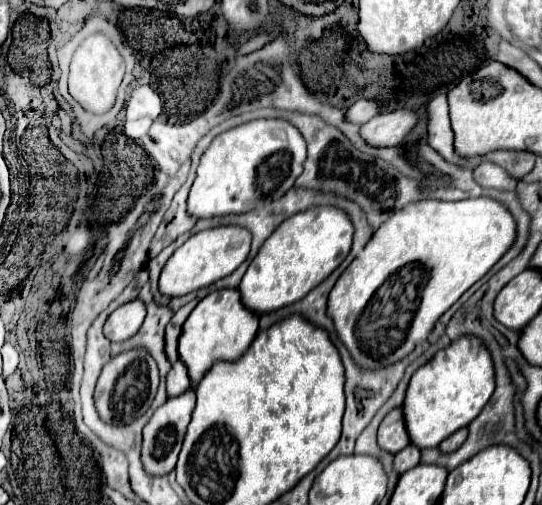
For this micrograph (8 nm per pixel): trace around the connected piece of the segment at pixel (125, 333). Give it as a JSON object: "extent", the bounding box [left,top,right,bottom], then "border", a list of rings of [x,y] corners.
{"extent":[105,300,145,342],"border":[[[131,300],[123,306],[119,306],[105,322],[105,334],[111,342],[121,342],[125,338],[131,338],[139,330],[145,318],[145,302]]]}

